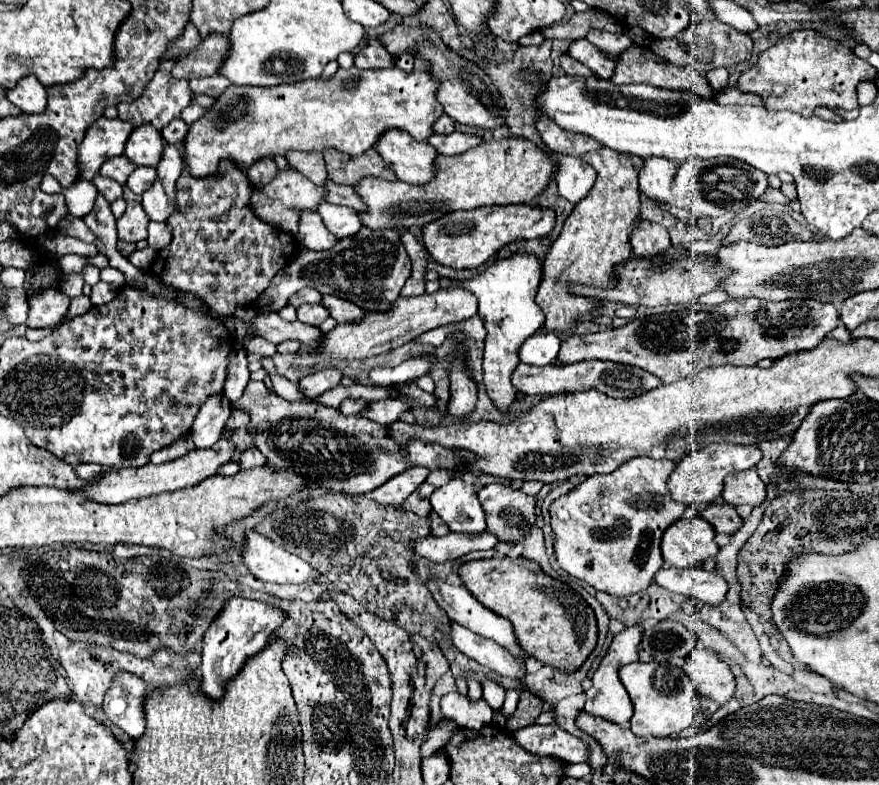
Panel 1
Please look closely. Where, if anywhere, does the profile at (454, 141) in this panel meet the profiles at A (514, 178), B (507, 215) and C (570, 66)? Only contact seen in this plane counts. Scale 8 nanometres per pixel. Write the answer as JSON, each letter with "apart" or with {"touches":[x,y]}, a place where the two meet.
{"A":{"touches":[461,152]},"B":"apart","C":"apart"}

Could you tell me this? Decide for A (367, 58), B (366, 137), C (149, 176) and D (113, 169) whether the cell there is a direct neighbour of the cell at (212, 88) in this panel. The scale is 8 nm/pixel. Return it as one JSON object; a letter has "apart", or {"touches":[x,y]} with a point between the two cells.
{"A":"apart","B":{"touches":[224,91]},"C":"apart","D":"apart"}

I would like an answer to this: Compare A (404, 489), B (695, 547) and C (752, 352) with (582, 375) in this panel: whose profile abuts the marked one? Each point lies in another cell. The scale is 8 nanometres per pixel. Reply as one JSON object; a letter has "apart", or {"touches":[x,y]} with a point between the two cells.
{"A":"apart","B":"apart","C":{"touches":[617,363]}}

